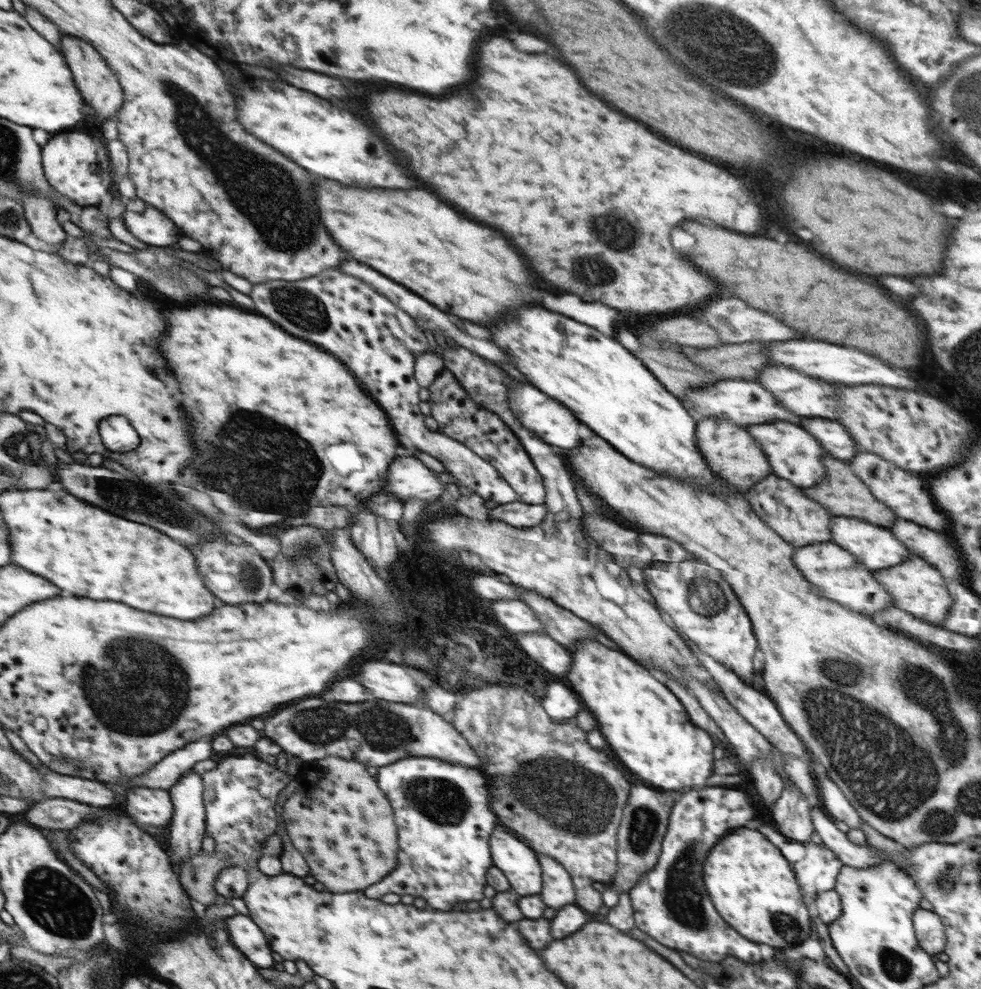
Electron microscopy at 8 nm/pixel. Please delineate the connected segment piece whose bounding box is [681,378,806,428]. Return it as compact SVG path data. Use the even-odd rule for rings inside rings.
M726 379L714 382L710 388L694 388L689 389L687 400L681 401L689 413L696 418L702 420L706 417L716 417L732 421L738 425L765 425L770 422L778 422L788 420L788 422L796 423L799 427L805 420L805 416L800 416L790 409L786 409L774 394L763 387L756 379Z

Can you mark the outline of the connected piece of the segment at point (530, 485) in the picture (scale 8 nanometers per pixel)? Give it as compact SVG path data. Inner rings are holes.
M443 368L436 380L428 386L430 390L429 405L431 416L438 422L438 432L470 447L474 454L481 455L486 462L497 468L519 495L519 500L526 504L545 504L545 483L540 472L536 472L534 464L530 462L528 454L520 446L520 439L516 432L493 411L472 401L454 378L454 374Z

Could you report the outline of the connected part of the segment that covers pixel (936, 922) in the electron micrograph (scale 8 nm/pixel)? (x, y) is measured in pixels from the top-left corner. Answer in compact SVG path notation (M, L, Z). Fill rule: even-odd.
M916 910L913 914L913 927L916 928L916 938L918 945L927 953L938 955L938 952L944 952L948 948L948 934L944 934L944 922L940 922L941 915L936 916L933 910Z

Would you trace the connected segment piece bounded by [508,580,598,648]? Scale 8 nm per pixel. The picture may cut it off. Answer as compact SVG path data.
M509 580L508 583L516 587L516 591L518 591L518 599L525 603L529 603L529 607L536 612L538 618L541 619L543 623L546 622L546 634L552 636L558 644L562 644L562 646L566 646L566 648L574 648L574 646L578 644L576 640L594 638L594 636L598 634L598 628L592 625L592 623L586 622L586 620L580 620L580 618L575 616L570 610L564 610L564 608L556 606L552 600L548 600L548 598L542 596L542 594L538 594L538 592L532 594L532 591L516 586L516 584L512 584Z

